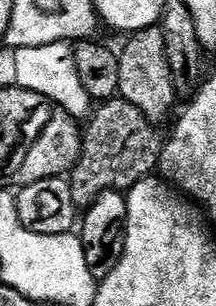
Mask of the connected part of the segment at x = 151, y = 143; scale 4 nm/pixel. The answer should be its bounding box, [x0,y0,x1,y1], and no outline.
[70,98,166,210]

